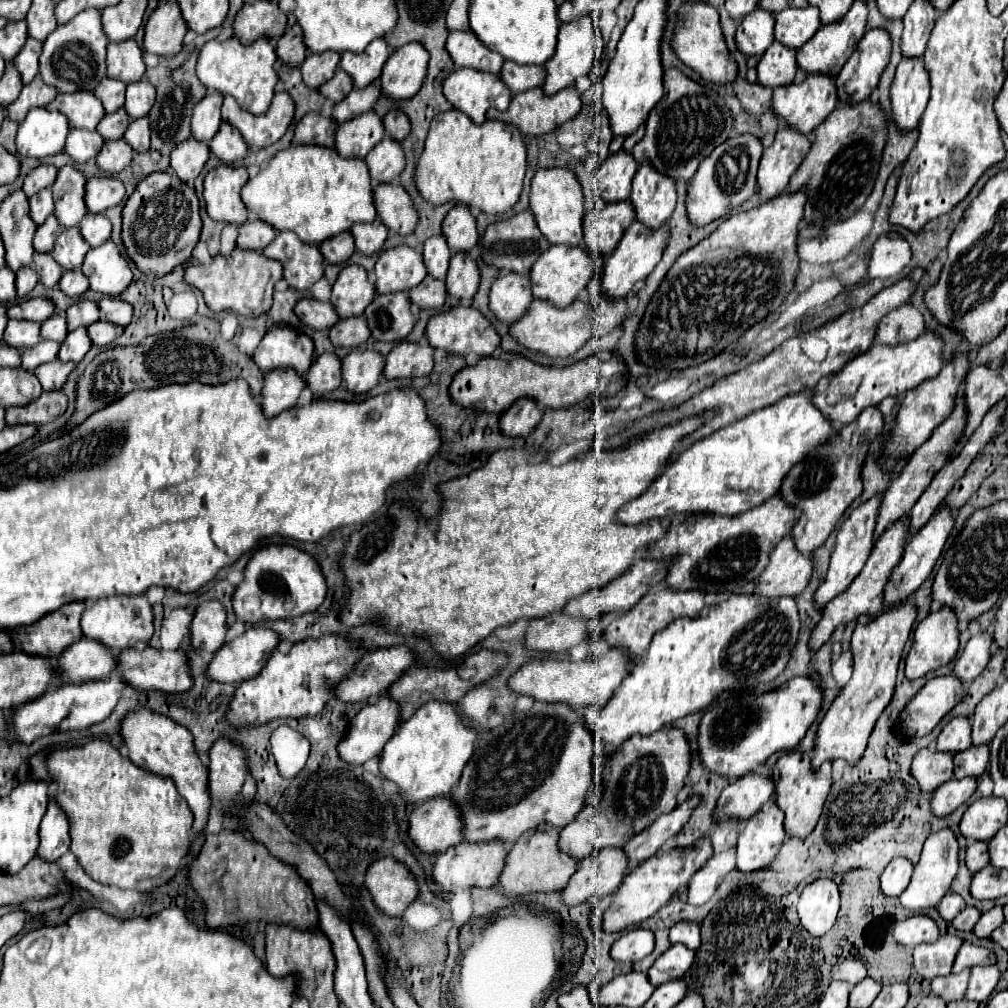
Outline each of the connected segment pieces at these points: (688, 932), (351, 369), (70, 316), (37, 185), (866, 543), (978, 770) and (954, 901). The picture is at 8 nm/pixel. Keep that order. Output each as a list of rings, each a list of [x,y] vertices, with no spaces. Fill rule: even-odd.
[[[678,922],[670,928],[670,944],[684,944],[690,950],[700,946],[700,926],[696,922]]]
[[[352,350],[342,360],[342,386],[352,394],[364,394],[374,388],[382,376],[384,356],[370,350]]]
[[[78,300],[76,304],[72,304],[72,306],[66,310],[68,330],[76,330],[76,328],[80,328],[80,326],[90,326],[90,324],[94,324],[96,320],[100,320],[96,302]]]
[[[38,166],[36,170],[32,170],[26,178],[24,178],[24,194],[30,198],[34,194],[38,194],[38,190],[44,190],[44,188],[50,188],[54,184],[54,178],[56,178],[56,168],[54,166]]]
[[[872,498],[868,502],[864,502],[862,506],[858,506],[840,526],[838,530],[838,536],[836,536],[836,544],[830,552],[830,566],[828,566],[828,572],[822,580],[822,584],[818,586],[816,594],[814,594],[814,606],[818,610],[824,610],[826,604],[836,598],[838,594],[842,594],[850,584],[852,580],[856,578],[856,574],[862,570],[866,558],[870,556],[870,550],[874,548],[872,544],[872,536],[874,536],[874,518],[878,516],[878,506],[880,506],[880,498]]]
[[[970,746],[962,754],[954,754],[954,778],[980,778],[988,766],[988,746]]]
[[[948,892],[948,894],[940,900],[940,904],[938,904],[938,914],[940,914],[942,920],[952,922],[952,918],[954,918],[956,914],[960,914],[964,908],[966,908],[964,900],[962,900],[958,894]]]

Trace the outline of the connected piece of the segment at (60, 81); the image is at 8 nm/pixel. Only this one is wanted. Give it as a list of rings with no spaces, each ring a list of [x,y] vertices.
[[[84,10],[68,24],[58,26],[42,44],[40,76],[42,82],[54,86],[60,94],[88,90],[94,92],[98,82],[106,76],[106,36],[102,34],[100,10]]]

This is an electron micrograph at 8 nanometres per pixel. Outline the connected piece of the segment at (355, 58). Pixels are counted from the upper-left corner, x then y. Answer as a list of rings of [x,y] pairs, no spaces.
[[[378,38],[378,40],[372,40],[362,54],[344,52],[340,56],[340,68],[352,78],[356,88],[364,88],[372,84],[376,78],[380,78],[380,70],[388,60],[388,56],[390,56],[390,50],[384,38]]]

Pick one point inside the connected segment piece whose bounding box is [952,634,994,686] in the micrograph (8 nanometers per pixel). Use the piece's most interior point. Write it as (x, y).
(976, 655)

